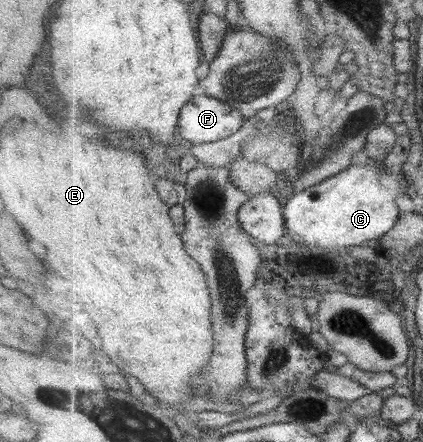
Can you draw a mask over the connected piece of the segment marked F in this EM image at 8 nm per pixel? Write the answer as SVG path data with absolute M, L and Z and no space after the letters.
M194 95L180 112L179 134L193 146L219 141L238 132L245 119L246 114L222 100Z

